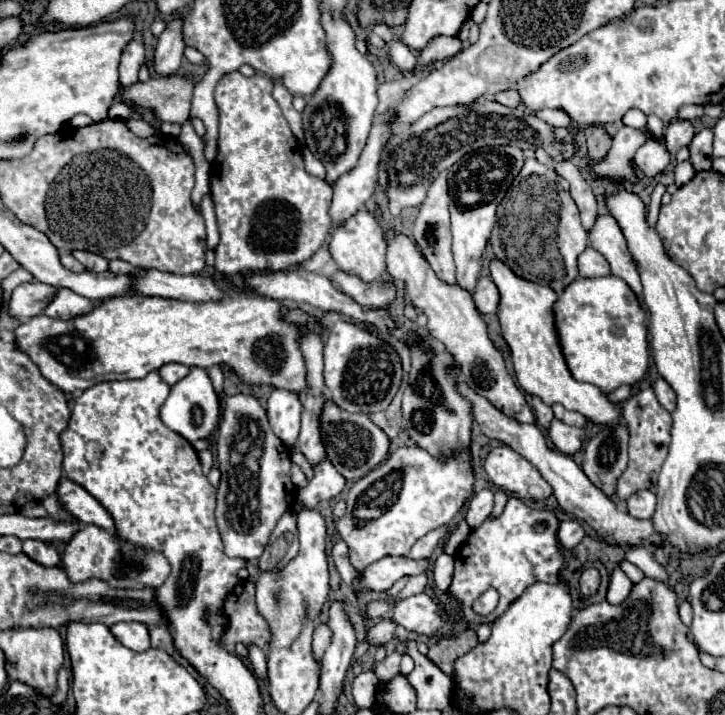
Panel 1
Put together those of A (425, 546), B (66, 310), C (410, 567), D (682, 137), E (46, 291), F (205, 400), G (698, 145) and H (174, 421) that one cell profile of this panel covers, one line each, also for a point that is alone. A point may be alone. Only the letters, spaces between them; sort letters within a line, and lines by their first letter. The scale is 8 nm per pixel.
A
B
C
D
E
F H
G

